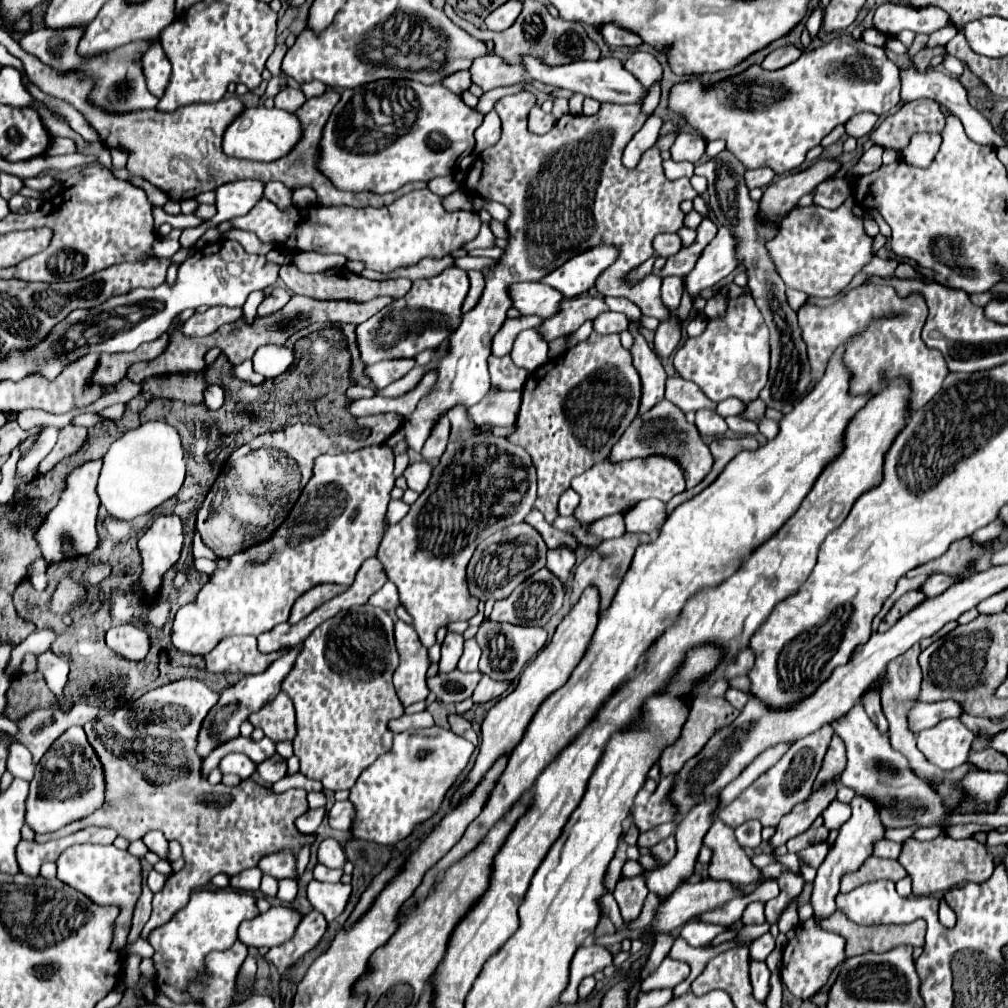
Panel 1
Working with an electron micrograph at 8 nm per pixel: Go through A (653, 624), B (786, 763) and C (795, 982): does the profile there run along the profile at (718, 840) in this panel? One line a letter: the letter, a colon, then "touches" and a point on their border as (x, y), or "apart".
A: apart
B: touches (724, 823)
C: apart

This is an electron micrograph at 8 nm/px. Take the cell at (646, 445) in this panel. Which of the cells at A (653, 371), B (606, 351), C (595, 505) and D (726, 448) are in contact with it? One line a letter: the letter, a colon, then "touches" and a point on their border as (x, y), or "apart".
A: touches (650, 408)
B: touches (620, 436)
C: touches (656, 455)
D: touches (708, 471)

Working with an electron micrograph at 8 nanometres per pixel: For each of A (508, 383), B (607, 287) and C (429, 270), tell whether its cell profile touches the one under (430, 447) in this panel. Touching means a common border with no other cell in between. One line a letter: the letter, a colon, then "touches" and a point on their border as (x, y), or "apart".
A: apart
B: touches (431, 430)
C: apart

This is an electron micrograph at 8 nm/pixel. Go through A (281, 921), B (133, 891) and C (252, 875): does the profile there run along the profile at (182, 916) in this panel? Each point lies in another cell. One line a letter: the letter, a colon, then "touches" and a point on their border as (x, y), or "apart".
A: touches (241, 922)
B: apart
C: touches (241, 890)

